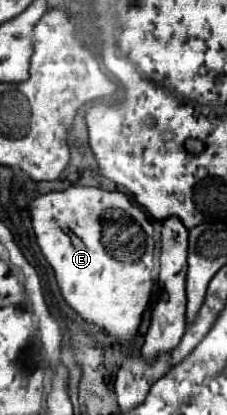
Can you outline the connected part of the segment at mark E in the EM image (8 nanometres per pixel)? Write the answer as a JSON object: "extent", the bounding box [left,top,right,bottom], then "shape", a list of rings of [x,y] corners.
{"extent":[32,186,154,342],"shape":[[[72,186],[64,192],[50,192],[32,202],[32,224],[36,232],[38,246],[44,258],[54,268],[58,286],[62,290],[64,300],[86,320],[102,326],[108,334],[116,336],[120,342],[128,342],[142,320],[142,314],[148,306],[152,292],[152,258],[154,258],[154,228],[148,214],[124,194],[124,192],[108,192],[102,188],[86,188]]]}

